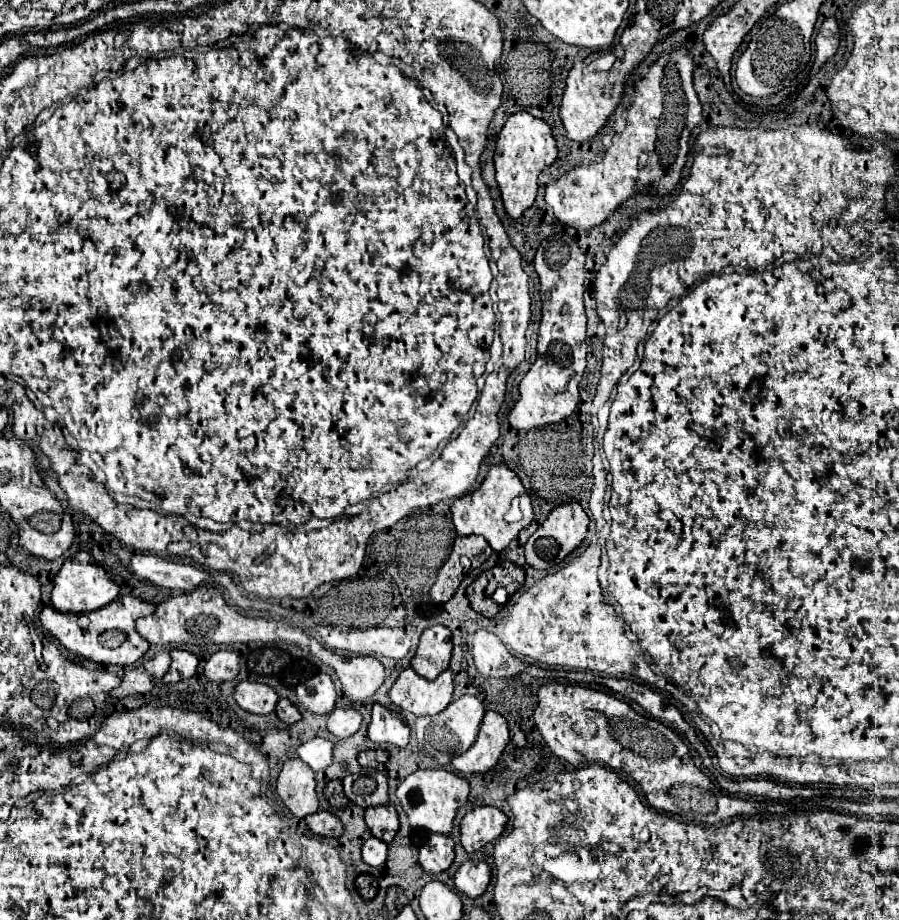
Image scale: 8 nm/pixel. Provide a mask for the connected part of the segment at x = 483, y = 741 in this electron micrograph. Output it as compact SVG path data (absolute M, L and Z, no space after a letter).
M487 711L475 745L461 757L455 757L451 765L463 773L487 773L501 759L507 743L509 727L505 717L495 711Z

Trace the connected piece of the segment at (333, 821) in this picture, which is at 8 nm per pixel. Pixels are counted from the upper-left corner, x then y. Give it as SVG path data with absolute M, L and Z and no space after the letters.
M317 811L313 815L307 815L305 821L309 829L321 837L341 837L343 833L343 821L329 811Z

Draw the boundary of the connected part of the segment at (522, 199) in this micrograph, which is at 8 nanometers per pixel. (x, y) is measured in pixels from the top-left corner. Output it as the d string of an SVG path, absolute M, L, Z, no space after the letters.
M519 111L511 115L505 123L505 127L499 133L497 149L495 149L495 169L497 169L497 183L501 189L503 205L509 217L517 219L525 209L529 209L535 203L537 195L537 177L539 173L549 167L557 159L557 147L551 133L551 127L533 117L527 111Z

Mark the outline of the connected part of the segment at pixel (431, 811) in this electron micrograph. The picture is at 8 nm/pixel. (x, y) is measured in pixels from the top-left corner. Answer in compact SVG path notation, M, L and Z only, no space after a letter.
M419 769L399 783L397 797L409 817L411 827L423 827L433 833L449 835L459 807L467 803L469 781L445 769Z

